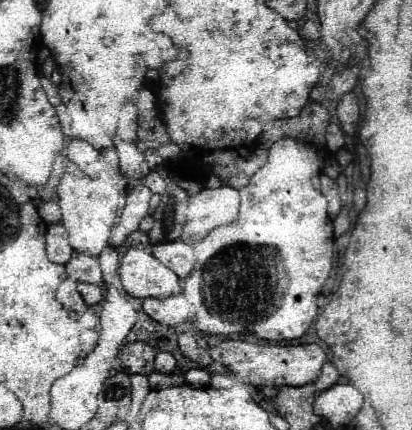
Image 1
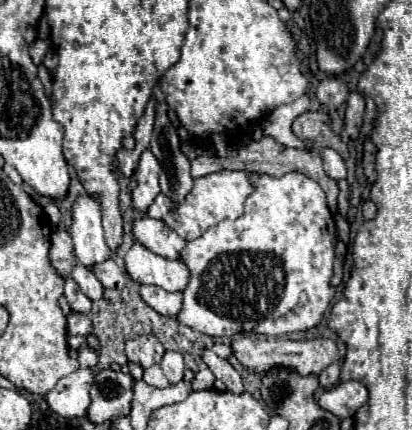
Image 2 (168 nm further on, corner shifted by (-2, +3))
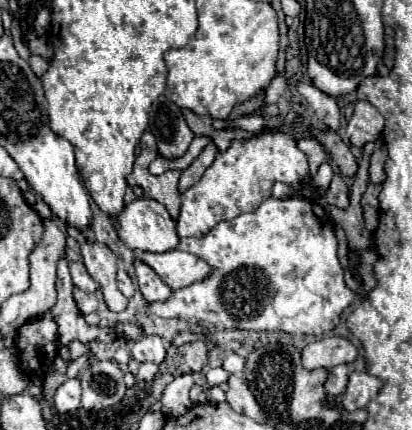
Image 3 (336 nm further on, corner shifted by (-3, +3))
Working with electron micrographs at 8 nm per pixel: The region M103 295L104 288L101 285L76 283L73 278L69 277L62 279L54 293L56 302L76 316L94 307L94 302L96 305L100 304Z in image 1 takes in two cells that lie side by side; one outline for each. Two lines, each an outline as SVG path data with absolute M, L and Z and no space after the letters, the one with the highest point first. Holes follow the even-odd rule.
M63 278L54 293L56 302L71 314L78 316L82 312L90 310L82 295L78 292L77 283L73 278Z
M79 282L77 283L78 292L82 295L82 299L86 302L86 305L90 308L94 307L93 304L100 304L100 301L104 295L104 288L101 285Z

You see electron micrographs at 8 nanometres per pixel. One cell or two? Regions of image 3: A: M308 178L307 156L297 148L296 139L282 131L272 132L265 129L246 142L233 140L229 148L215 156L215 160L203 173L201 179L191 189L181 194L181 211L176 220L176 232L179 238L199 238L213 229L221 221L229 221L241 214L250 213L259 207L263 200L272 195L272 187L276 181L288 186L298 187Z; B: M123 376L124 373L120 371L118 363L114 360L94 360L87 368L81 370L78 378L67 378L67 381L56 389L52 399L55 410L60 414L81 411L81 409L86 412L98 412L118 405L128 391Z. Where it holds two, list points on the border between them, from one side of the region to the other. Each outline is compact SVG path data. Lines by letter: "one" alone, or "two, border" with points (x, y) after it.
A: one
B: two, border (78, 377), (81, 387), (79, 404), (81, 408)

